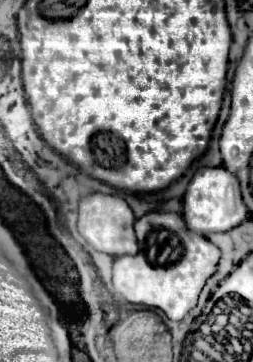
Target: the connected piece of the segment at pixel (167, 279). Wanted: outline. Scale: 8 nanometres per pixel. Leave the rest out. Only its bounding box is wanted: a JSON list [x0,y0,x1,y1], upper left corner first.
[113,212,221,320]

